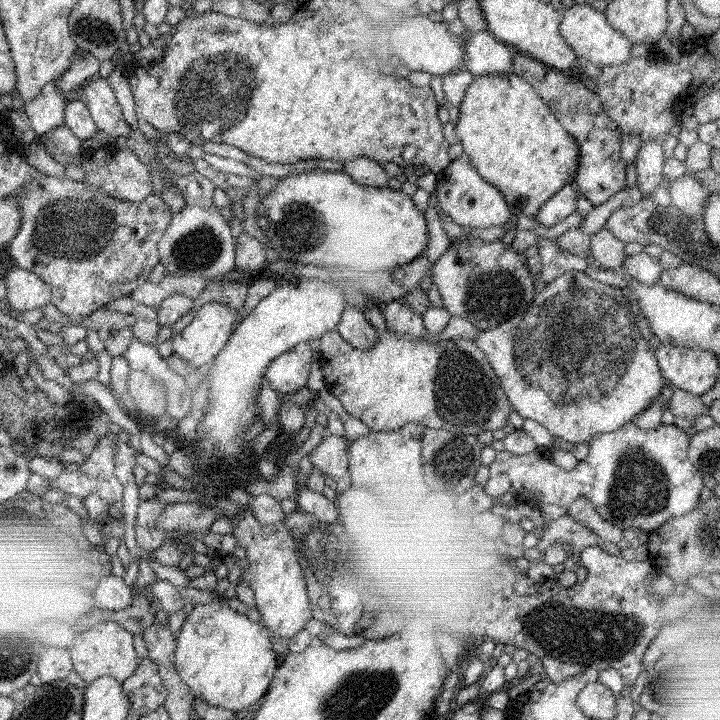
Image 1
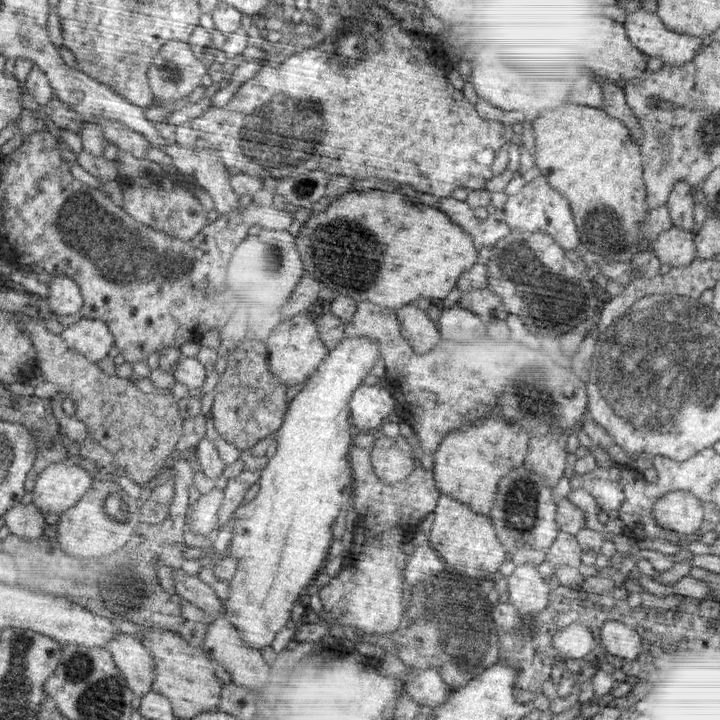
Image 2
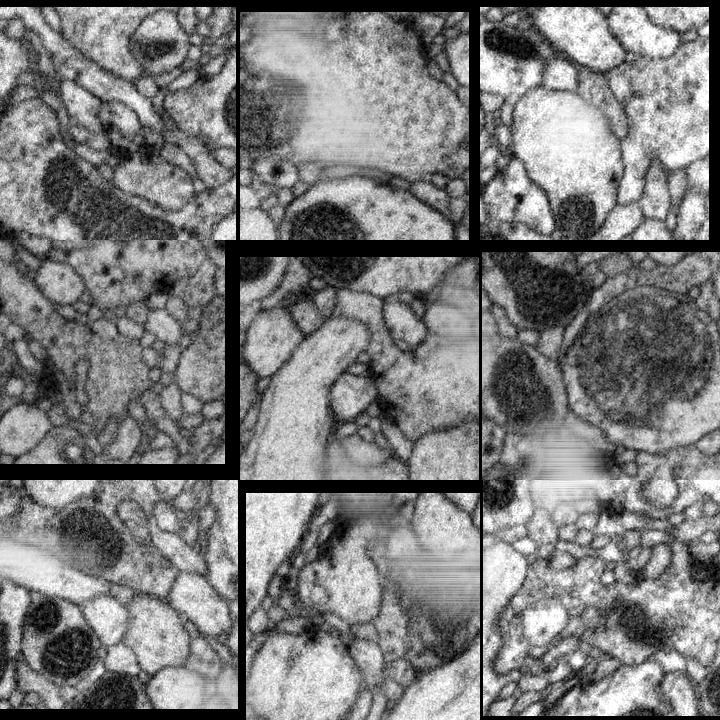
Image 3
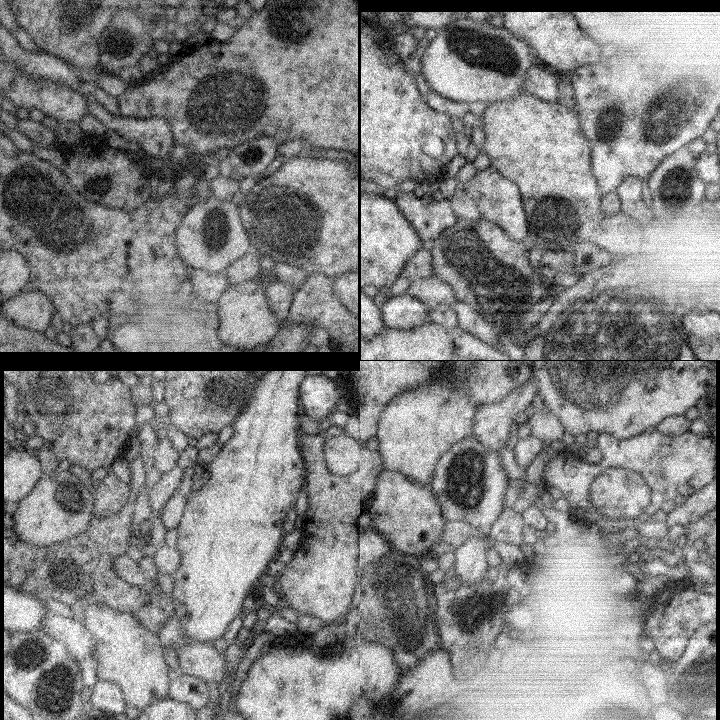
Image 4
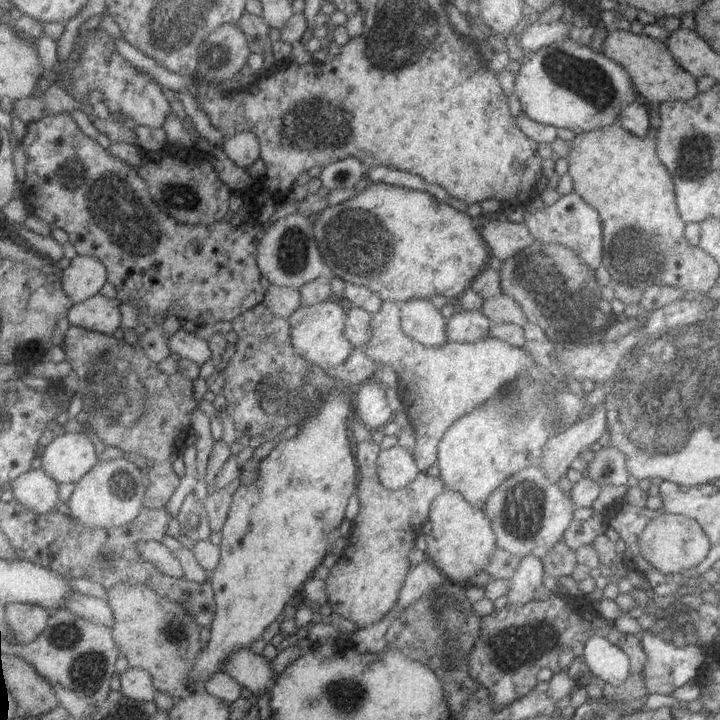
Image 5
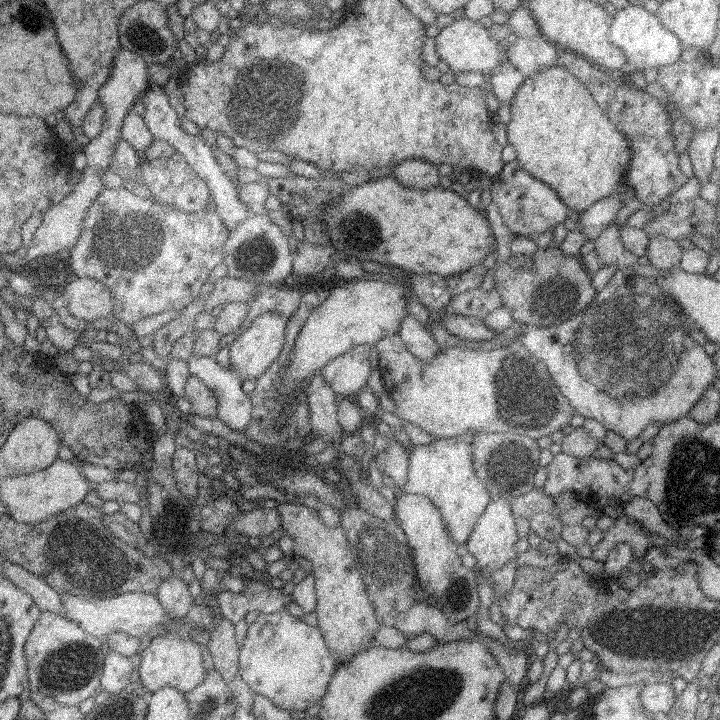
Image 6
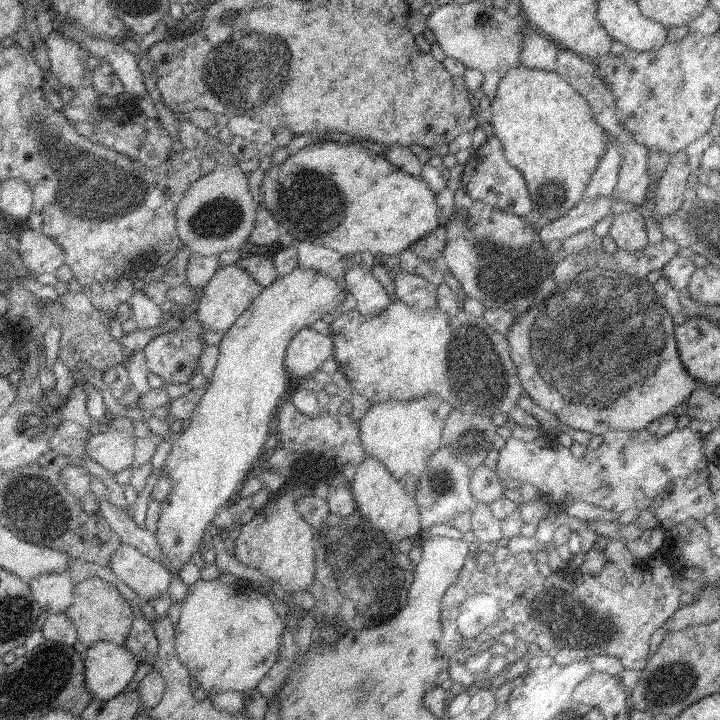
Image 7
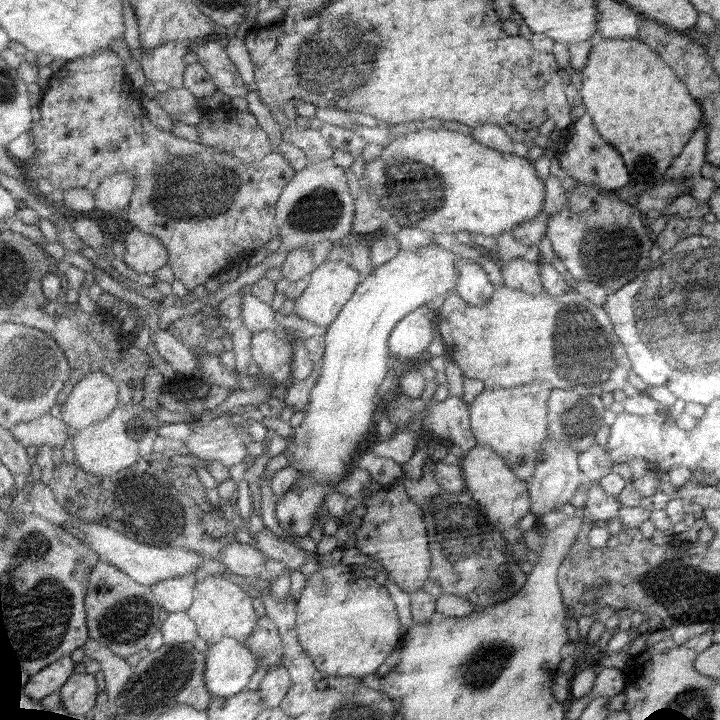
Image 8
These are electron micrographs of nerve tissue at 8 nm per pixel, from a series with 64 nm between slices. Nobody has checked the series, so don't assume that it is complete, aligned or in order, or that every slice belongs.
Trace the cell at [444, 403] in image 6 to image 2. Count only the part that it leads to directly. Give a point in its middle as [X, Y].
[458, 384]

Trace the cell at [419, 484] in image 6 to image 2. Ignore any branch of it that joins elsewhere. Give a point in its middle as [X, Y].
[470, 464]

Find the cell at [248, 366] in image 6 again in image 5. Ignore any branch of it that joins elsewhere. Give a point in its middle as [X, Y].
[317, 331]

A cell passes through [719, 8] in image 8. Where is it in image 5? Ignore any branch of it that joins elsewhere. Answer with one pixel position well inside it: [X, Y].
[696, 56]

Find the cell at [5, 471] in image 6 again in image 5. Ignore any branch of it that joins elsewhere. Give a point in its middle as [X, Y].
[68, 460]

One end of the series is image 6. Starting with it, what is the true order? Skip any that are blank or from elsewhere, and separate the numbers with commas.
6, 1, 8, 7, 3, 2, 4, 5

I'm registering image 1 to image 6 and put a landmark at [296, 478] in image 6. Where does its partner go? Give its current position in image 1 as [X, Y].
[235, 473]

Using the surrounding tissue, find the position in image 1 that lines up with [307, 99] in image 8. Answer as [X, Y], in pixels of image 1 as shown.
[187, 136]

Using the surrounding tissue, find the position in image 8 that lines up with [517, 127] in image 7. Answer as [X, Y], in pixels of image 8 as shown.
[610, 101]

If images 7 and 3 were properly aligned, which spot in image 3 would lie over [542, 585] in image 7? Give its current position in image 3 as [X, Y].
[604, 590]

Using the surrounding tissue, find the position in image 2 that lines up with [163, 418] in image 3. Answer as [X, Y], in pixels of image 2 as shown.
[200, 469]

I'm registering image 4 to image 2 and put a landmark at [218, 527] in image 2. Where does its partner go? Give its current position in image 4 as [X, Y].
[169, 516]

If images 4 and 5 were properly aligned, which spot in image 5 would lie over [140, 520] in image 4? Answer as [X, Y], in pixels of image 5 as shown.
[187, 513]

